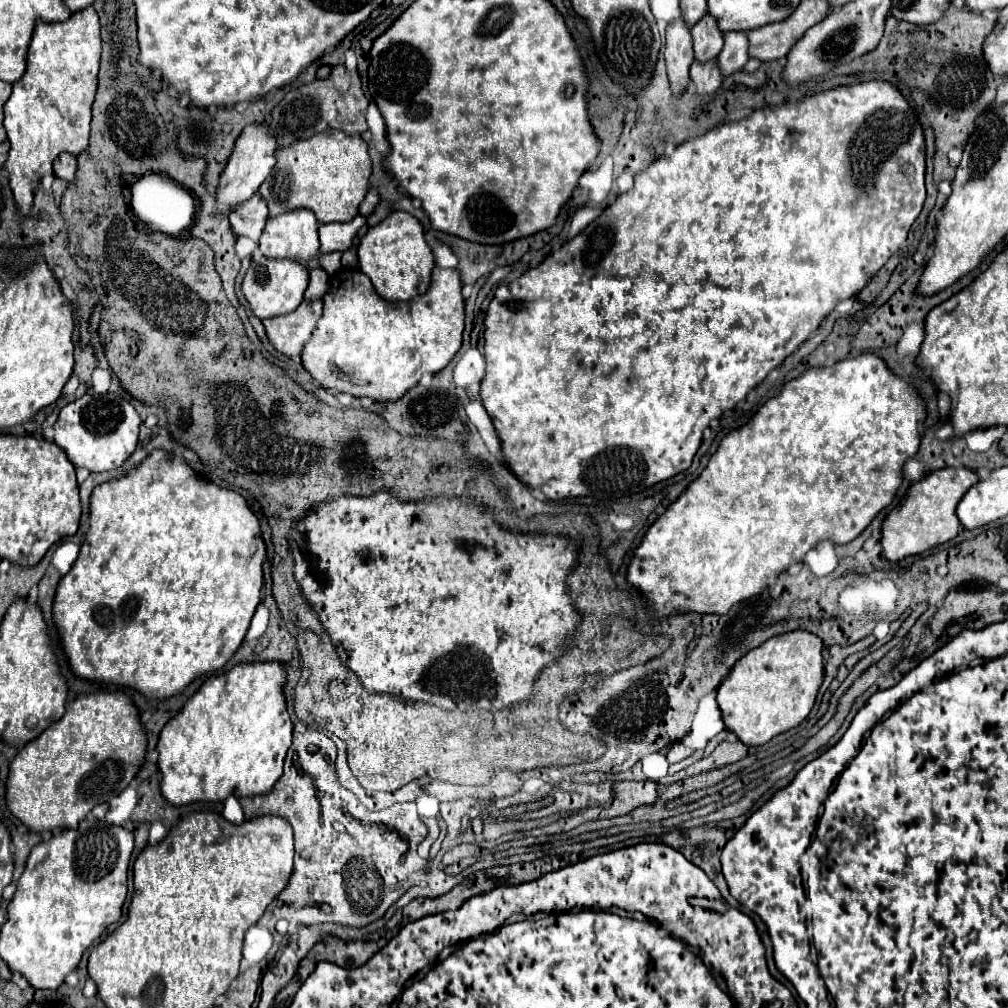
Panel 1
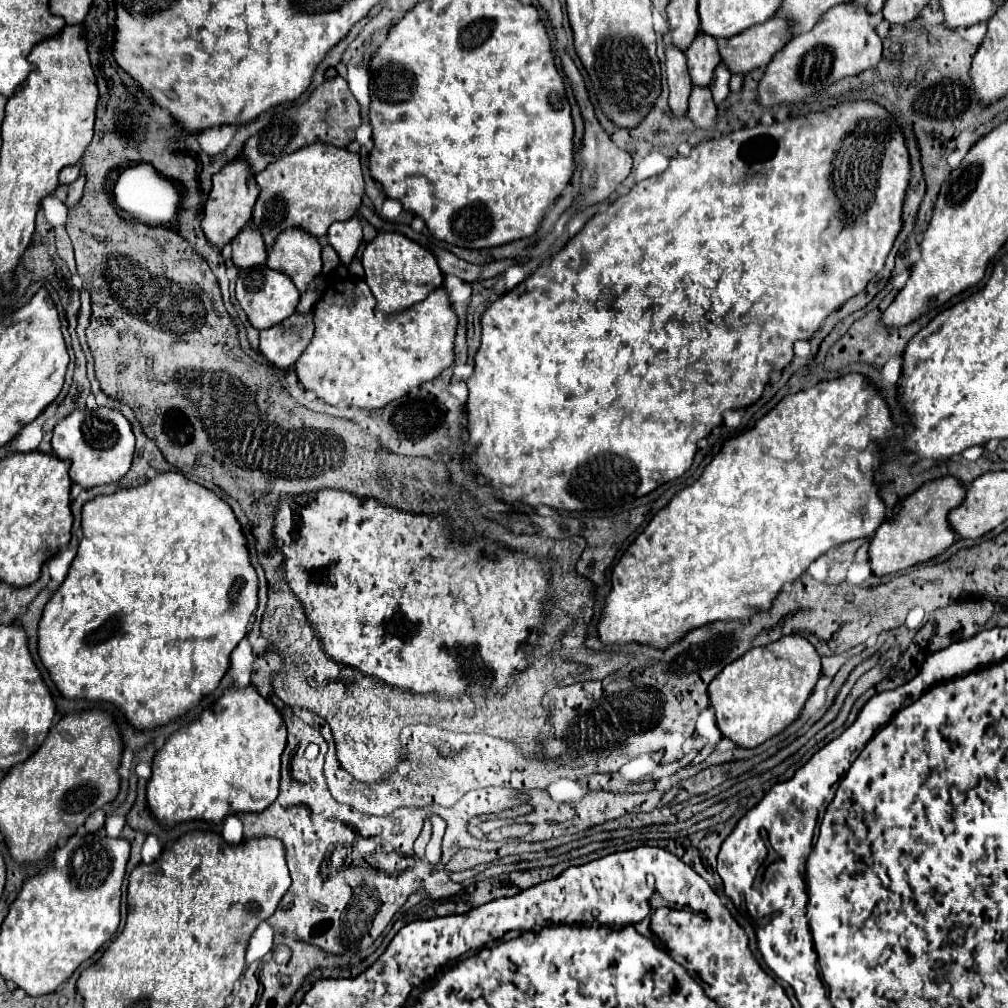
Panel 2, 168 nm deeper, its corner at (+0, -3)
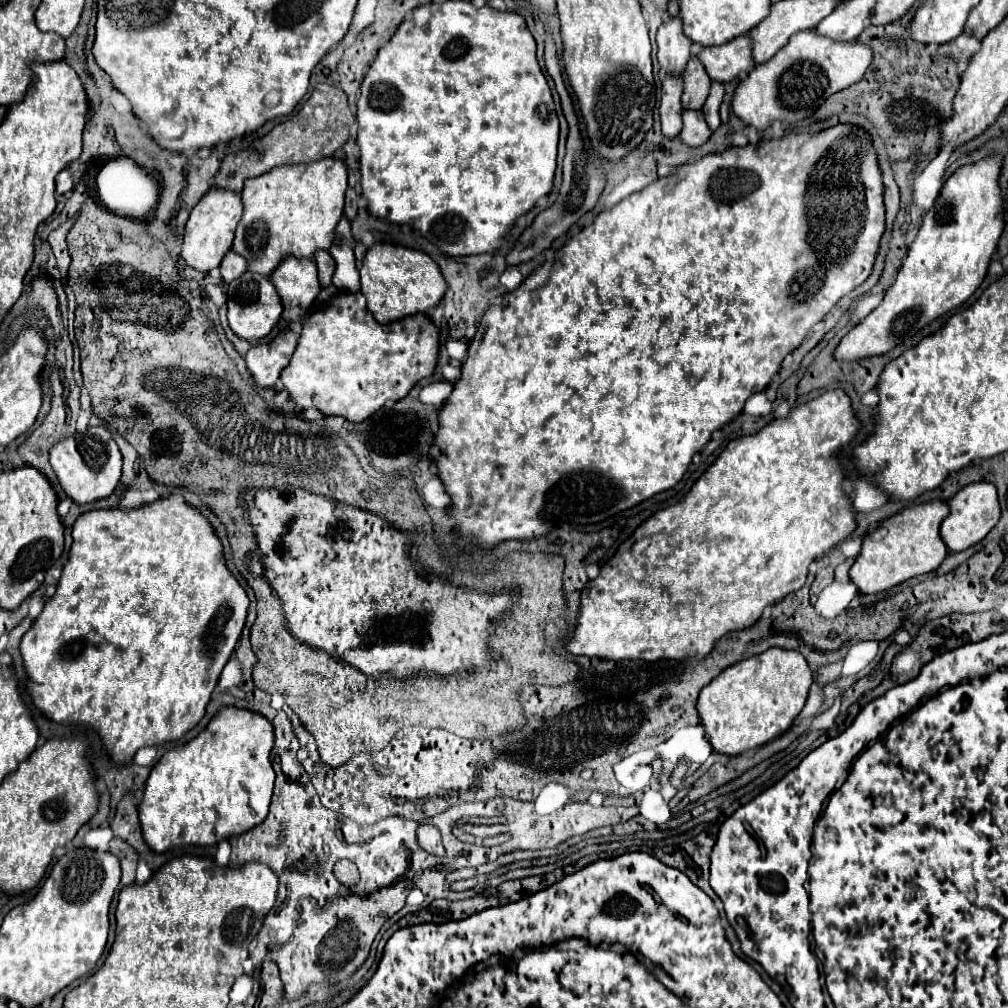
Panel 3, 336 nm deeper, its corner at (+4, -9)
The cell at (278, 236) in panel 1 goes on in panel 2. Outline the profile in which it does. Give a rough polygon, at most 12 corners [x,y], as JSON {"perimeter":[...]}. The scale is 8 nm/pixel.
{"perimeter":[[297,227],[267,249],[267,265],[305,291],[321,273],[321,243]]}

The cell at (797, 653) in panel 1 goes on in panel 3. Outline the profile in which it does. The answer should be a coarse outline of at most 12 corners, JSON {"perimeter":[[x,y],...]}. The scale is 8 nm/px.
{"perimeter":[[779,647],[725,669],[699,693],[715,753],[781,737],[813,673]]}

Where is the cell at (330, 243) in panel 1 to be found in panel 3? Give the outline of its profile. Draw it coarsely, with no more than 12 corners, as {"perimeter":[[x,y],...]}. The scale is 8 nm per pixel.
{"perimeter":[[341,217],[341,245],[333,245],[333,285],[359,291],[349,219]]}

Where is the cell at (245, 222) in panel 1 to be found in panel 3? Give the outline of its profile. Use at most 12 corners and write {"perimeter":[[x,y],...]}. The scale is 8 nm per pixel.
{"perimeter":[[229,251],[219,265],[223,281],[231,283],[247,271],[247,263]]}

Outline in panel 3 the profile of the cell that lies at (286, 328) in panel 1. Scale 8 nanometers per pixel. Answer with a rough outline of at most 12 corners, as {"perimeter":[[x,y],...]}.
{"perimeter":[[289,329],[249,349],[245,363],[257,385],[277,385],[297,347]]}

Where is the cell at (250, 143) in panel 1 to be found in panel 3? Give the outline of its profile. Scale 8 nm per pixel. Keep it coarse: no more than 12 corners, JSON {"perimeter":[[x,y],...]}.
{"perimeter":[[211,187],[193,207],[181,259],[219,267],[243,215],[241,195]]}

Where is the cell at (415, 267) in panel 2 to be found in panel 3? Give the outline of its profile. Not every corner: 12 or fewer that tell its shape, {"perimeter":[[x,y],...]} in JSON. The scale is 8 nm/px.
{"perimeter":[[367,249],[361,293],[379,323],[427,313],[447,281],[427,253]]}

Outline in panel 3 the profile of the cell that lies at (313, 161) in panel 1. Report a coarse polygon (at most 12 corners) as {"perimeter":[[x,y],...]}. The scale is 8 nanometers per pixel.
{"perimeter":[[347,167],[247,179],[233,251],[269,277],[329,249]]}

